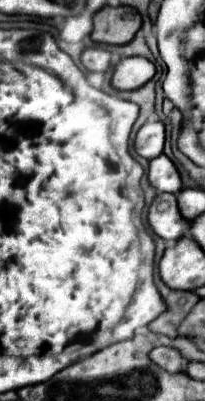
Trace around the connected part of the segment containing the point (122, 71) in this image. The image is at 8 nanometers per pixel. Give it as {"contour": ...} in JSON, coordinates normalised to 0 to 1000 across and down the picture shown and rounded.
{"contour":[[[688,140],[600,145],[541,195],[541,214],[561,224],[668,224],[717,209],[756,190],[756,165]]]}

